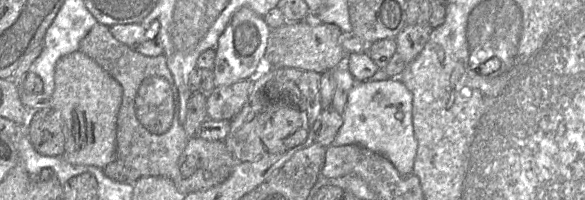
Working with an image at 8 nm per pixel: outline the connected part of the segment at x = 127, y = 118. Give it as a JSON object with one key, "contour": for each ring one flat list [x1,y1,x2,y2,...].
{"contour":[[97,22,90,31,82,38,79,45,79,51,87,55,89,58,93,59,102,69,104,69,111,77,113,77,122,87,122,101,120,104,120,108,117,115,117,134,116,134,116,159,121,161,125,166,130,168,131,170,135,170,139,177,168,177,171,180,175,176,175,169,177,167,178,160,184,151,189,137,184,130,183,122,186,117,186,99,180,95,178,92,176,85,174,83,173,76,168,69,167,62,165,56,146,56,143,55,127,45,118,41,110,32,108,26,103,25]]}

